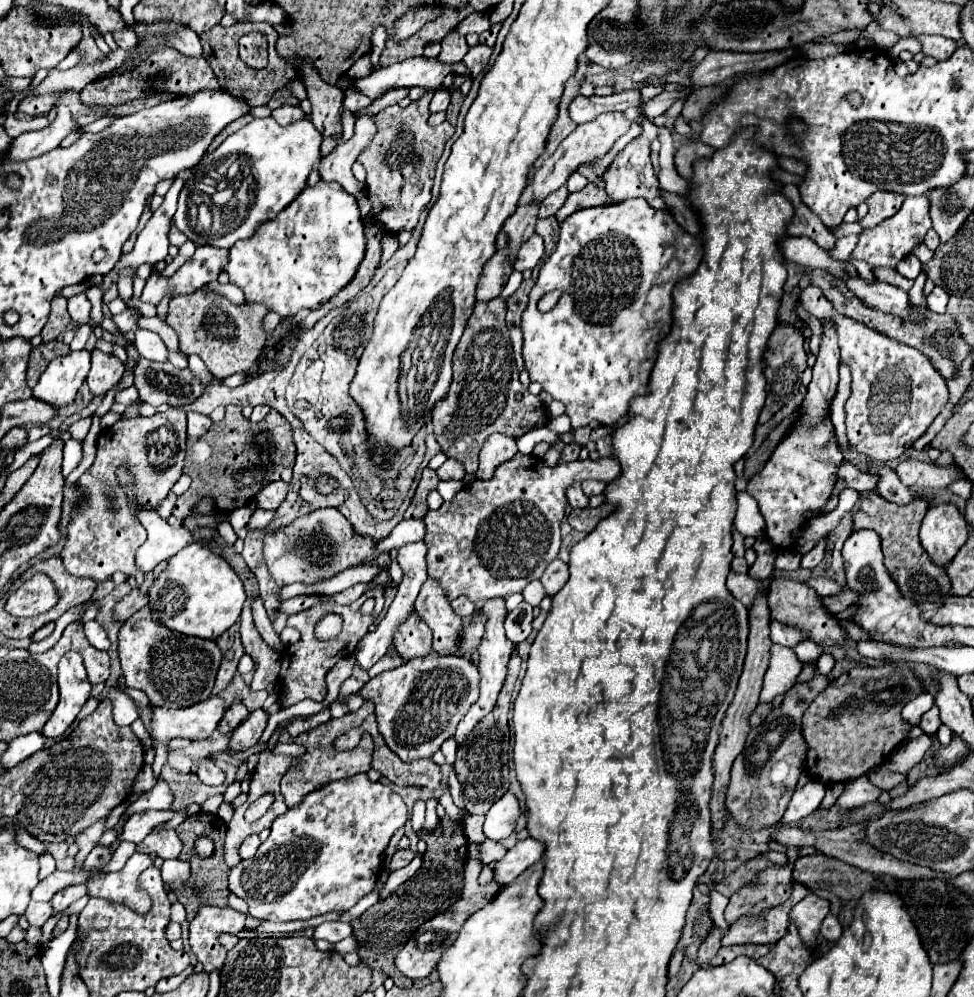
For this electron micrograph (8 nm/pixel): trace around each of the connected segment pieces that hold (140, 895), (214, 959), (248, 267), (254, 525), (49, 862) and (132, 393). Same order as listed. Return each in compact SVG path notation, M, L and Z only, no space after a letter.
M135 852L122 870L97 874L87 882L89 896L105 898L133 908L137 914L147 914L151 900L146 891L139 888L138 877L143 870L153 865L149 855Z
M199 906L197 916L189 924L189 946L207 974L221 970L227 956L227 948L217 942L217 938L225 932L239 934L245 928L245 918L245 914L239 914L233 908Z
M319 180L315 186L307 186L275 220L259 226L253 238L237 242L229 252L227 272L233 284L237 284L247 302L259 302L277 312L281 318L295 316L301 308L317 308L345 288L357 266L365 258L365 232L357 200L347 194L337 182Z
M255 510L251 520L247 522L247 530L261 530L265 528L271 520L273 520L275 512L269 512L269 510Z
M43 854L43 856L39 858L39 862L41 862L41 870L39 870L39 878L41 878L41 880L47 878L51 872L55 872L55 860L53 860L51 854Z
M131 386L131 388L127 388L127 390L121 390L119 394L117 394L117 398L115 398L117 402L121 402L121 404L125 404L125 406L131 406L131 404L137 404L137 390Z

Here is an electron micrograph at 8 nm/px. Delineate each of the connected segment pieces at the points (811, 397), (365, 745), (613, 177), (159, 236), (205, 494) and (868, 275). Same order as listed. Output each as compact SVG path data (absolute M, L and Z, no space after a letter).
M821 320L821 344L819 344L819 354L817 354L817 362L813 366L813 380L807 388L807 396L801 404L801 418L795 422L795 426L791 428L791 432L783 438L783 442L775 448L773 456L769 458L769 462L765 464L765 468L753 476L747 484L747 492L757 500L759 504L759 510L767 522L767 536L769 540L775 544L775 546L789 546L793 544L799 536L801 536L801 530L805 526L805 520L813 514L815 508L821 508L829 496L831 496L831 490L835 486L835 472L837 472L837 466L843 462L843 454L837 446L837 440L833 436L833 426L831 426L831 418L827 416L827 408L837 392L837 382L839 382L839 354L837 354L837 330L833 330L833 326L829 326L829 322L825 324Z
M365 700L365 704L357 710L357 712L349 712L345 714L343 718L337 718L337 720L329 720L327 724L311 730L311 732L305 732L297 738L291 738L287 732L281 732L281 738L279 742L297 742L297 744L303 744L307 748L307 754L299 758L299 766L289 770L283 780L281 780L281 794L285 798L285 804L289 808L297 806L309 792L329 784L329 782L335 782L335 780L343 780L343 778L351 778L359 772L369 772L371 768L371 754L373 754L373 740L367 732L363 732L363 738L361 742L353 748L353 750L345 750L345 752L339 752L335 750L335 738L347 734L351 728L357 728L361 726L361 722L373 712L373 702L371 700Z
M645 120L643 124L643 134L637 138L637 144L627 144L627 148L623 152L617 154L617 158L611 162L611 166L605 172L605 190L607 194L615 200L615 202L623 202L629 198L645 198L655 210L669 210L665 200L661 198L661 188L659 188L659 180L653 172L651 166L651 150L649 150L649 142L657 139L659 130L657 126L653 126L649 120Z
M177 176L173 180L169 192L163 198L163 204L153 212L147 226L139 232L133 252L123 254L121 260L117 262L117 266L115 266L117 272L121 272L125 268L135 270L141 264L153 266L153 264L165 260L165 246L169 246L167 232L169 232L169 224L171 224L171 218L177 208L177 198L179 198L181 188L183 188L183 180Z
M227 406L225 408L225 418L221 422L215 422L207 434L203 434L201 438L193 438L193 440L187 438L187 454L185 454L185 470L183 470L183 474L189 474L193 482L191 482L191 488L177 498L175 518L185 520L191 514L193 506L203 498L211 498L215 508L221 514L233 512L233 510L245 506L247 500L251 500L265 484L269 484L273 480L279 480L279 478L283 482L291 482L293 462L295 462L293 432L291 432L289 422L281 414L271 410L263 422L253 424L251 420L243 418L241 406Z
M849 256L849 258L847 258L847 262L851 262L851 266L857 270L857 274L859 274L861 278L865 278L865 280L869 280L869 282L875 282L873 272L871 272L871 268L867 266L867 262L861 262L861 260L853 258L853 256Z

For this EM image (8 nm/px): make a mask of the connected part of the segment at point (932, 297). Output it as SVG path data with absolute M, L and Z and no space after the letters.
M935 286L935 290L927 296L927 306L929 306L929 310L931 310L931 312L945 314L947 300L949 300L949 294L947 294L941 286Z

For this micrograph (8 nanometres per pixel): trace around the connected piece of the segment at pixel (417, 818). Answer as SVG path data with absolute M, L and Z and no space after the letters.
M419 800L413 806L413 814L411 814L411 826L413 826L413 830L419 832L419 828L423 826L423 822L425 822L425 802Z

